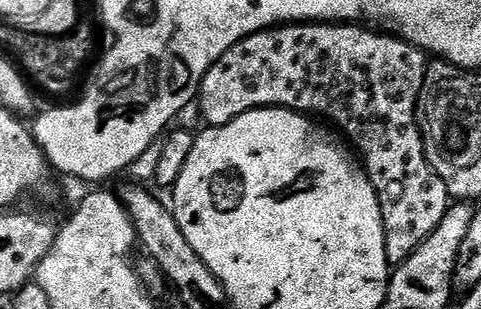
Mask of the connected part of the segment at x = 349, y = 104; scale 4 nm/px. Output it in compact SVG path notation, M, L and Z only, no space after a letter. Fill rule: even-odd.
M359 22L280 24L273 28L262 28L259 32L254 32L251 36L246 36L245 39L237 42L229 50L225 50L225 54L221 54L221 58L217 58L217 62L213 62L213 66L205 74L203 81L199 83L197 105L199 104L200 114L207 119L206 123L213 128L222 124L228 124L233 118L237 118L254 108L290 108L292 112L310 114L315 118L328 116L348 136L346 139L349 141L350 147L357 153L358 159L361 161L367 176L371 179L371 185L377 194L379 205L381 206L381 214L383 215L387 263L391 266L398 266L401 262L405 262L405 258L409 258L409 254L413 254L413 250L417 250L417 246L421 246L421 242L425 242L425 238L429 238L429 234L433 234L433 230L437 230L441 218L445 218L449 207L447 187L445 186L445 182L441 182L441 178L433 170L433 166L425 154L423 135L419 129L419 117L415 115L415 107L419 101L419 91L423 85L423 75L427 73L428 63L428 53L415 44L410 44L407 40L400 40L394 34L376 30L371 26L364 26Z

